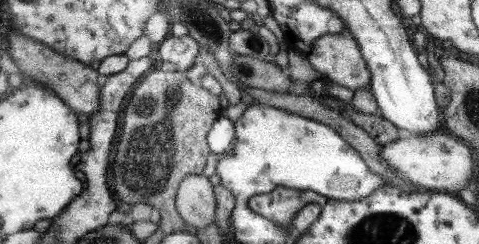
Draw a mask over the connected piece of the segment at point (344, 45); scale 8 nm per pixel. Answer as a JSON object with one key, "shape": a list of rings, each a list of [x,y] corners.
{"shape":[[[351,31],[321,36],[312,44],[308,60],[323,79],[329,82],[353,91],[359,88],[370,89],[372,72]]]}

